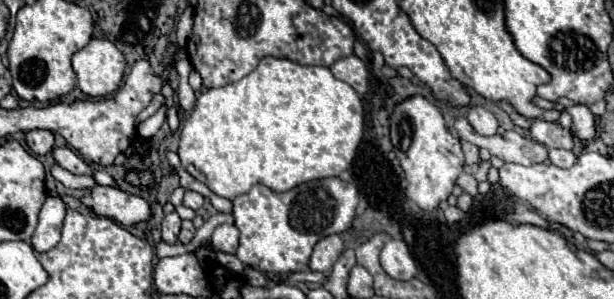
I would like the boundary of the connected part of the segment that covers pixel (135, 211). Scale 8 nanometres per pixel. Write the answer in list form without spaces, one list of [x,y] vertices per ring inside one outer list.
[[[93,186],[93,212],[99,216],[107,216],[123,226],[139,224],[151,218],[151,206],[141,196],[127,194],[119,188],[109,186]]]

